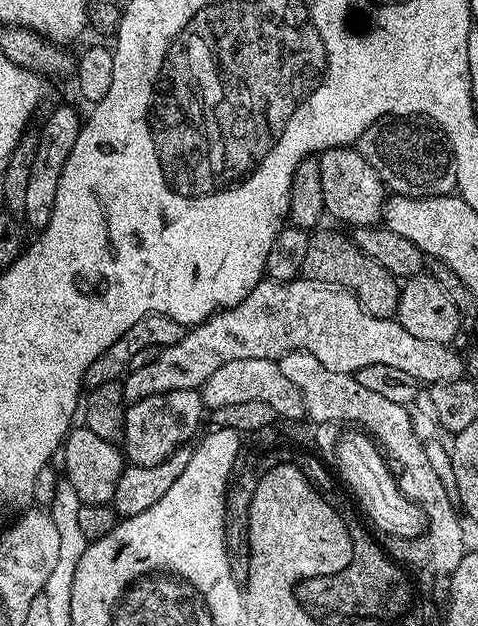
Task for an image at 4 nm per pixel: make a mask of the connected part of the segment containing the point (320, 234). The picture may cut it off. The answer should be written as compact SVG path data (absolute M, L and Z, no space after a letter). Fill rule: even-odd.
M316 230L311 235L309 250L305 252L303 275L312 281L329 283L333 287L342 287L351 292L368 315L376 315L382 319L392 318L399 310L400 280L390 275L381 265L377 265L377 261L373 261L373 265L367 265L367 255L351 237L343 236L339 231L323 230Z

